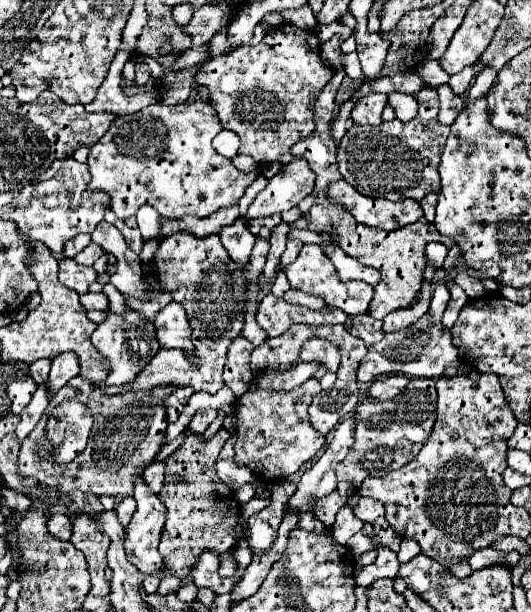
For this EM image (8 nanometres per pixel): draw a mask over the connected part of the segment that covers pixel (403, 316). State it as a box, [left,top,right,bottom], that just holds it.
[384,278,432,333]

